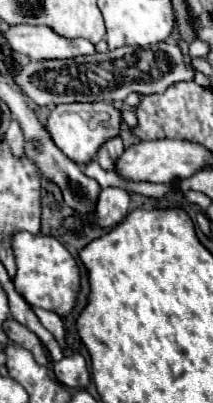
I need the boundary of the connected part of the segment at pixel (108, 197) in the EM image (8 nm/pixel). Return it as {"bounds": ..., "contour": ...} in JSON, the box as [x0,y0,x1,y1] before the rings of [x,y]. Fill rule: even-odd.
{"bounds":[89,187,129,229],"contour":[[[107,187],[101,189],[95,211],[91,213],[89,221],[91,225],[109,229],[115,227],[129,211],[129,193],[119,187]]]}

